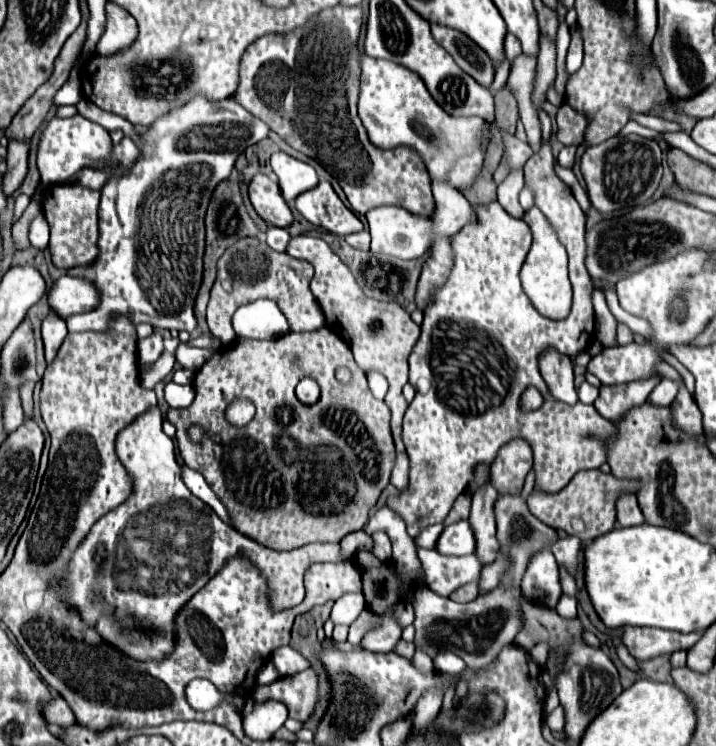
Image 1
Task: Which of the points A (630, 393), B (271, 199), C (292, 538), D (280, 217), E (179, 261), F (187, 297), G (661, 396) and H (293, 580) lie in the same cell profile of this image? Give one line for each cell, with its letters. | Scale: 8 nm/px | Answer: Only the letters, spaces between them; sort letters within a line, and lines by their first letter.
A
B D
C
E F
G
H

